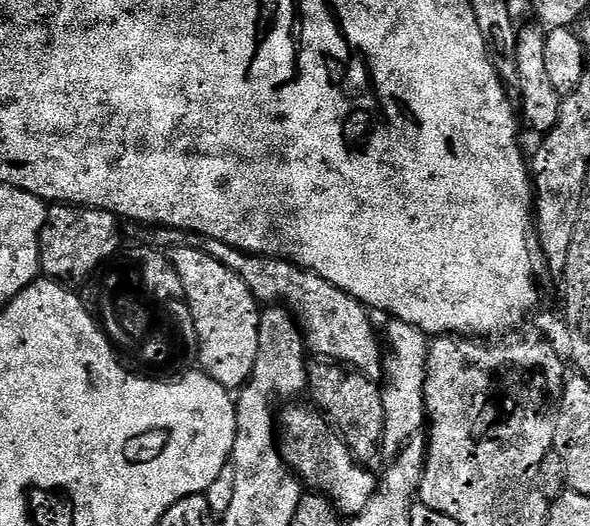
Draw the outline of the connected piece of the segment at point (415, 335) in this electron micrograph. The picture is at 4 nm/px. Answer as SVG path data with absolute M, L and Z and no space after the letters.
M393 319L387 323L390 342L390 358L382 366L383 380L381 394L383 404L383 439L380 442L381 455L393 460L404 447L423 429L427 421L425 408L425 380L428 375L429 337L420 329L404 321Z

